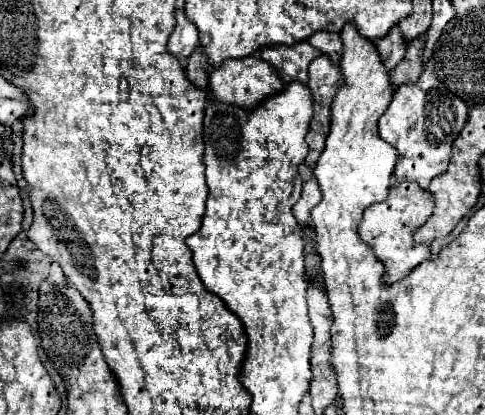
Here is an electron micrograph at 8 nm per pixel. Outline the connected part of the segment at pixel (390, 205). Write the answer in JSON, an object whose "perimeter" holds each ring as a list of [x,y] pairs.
{"perimeter":[[[401,181],[395,183],[389,191],[389,197],[383,203],[371,205],[363,213],[363,223],[359,227],[361,239],[371,247],[375,257],[385,265],[385,283],[395,283],[411,273],[421,261],[431,259],[431,249],[425,243],[415,243],[413,233],[431,217],[435,209],[435,199],[431,191],[421,189],[415,181]]]}

